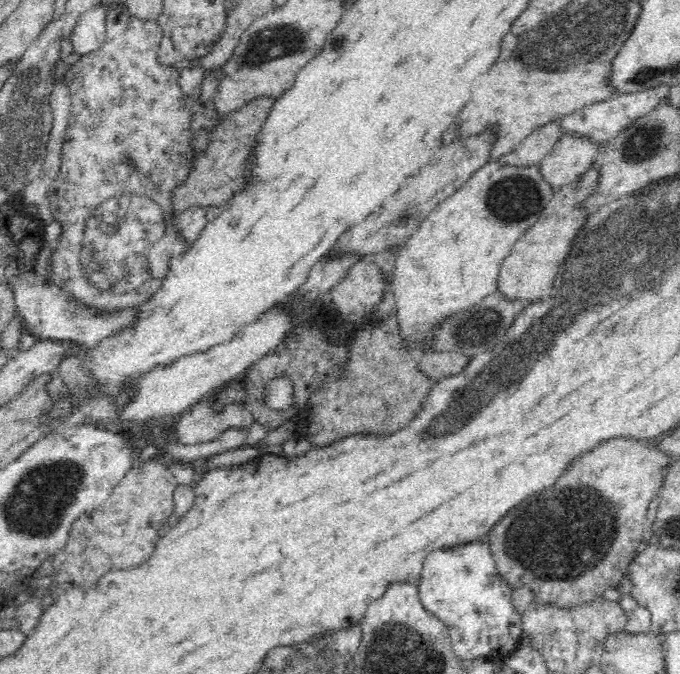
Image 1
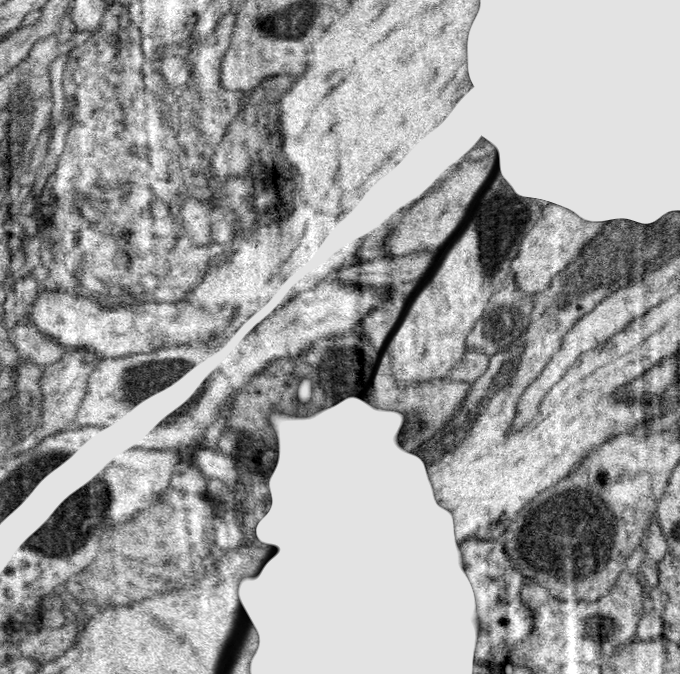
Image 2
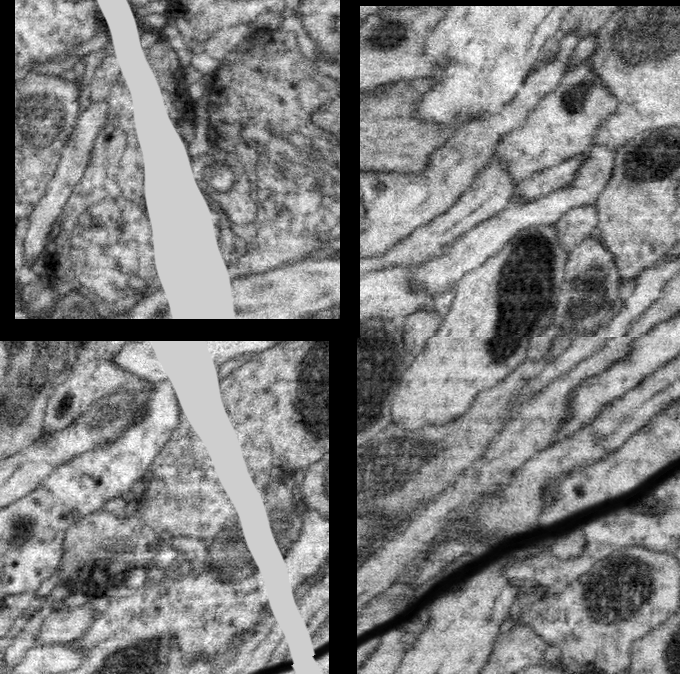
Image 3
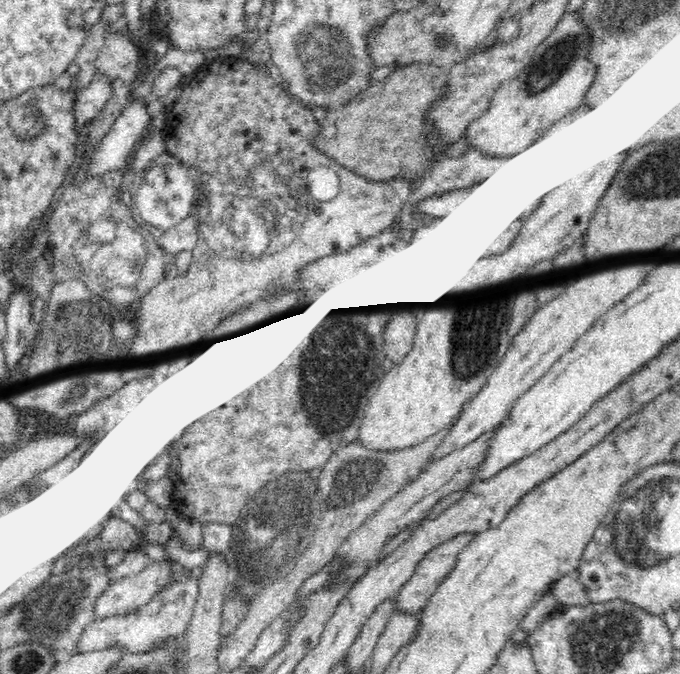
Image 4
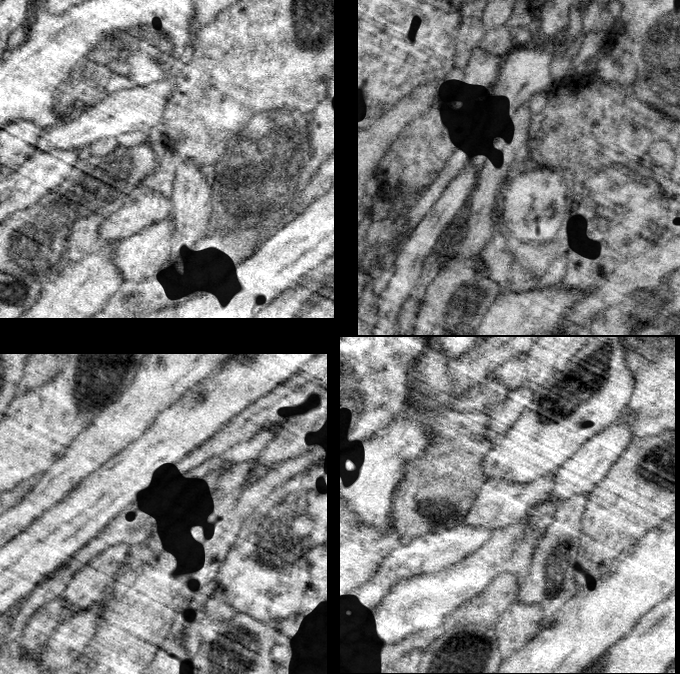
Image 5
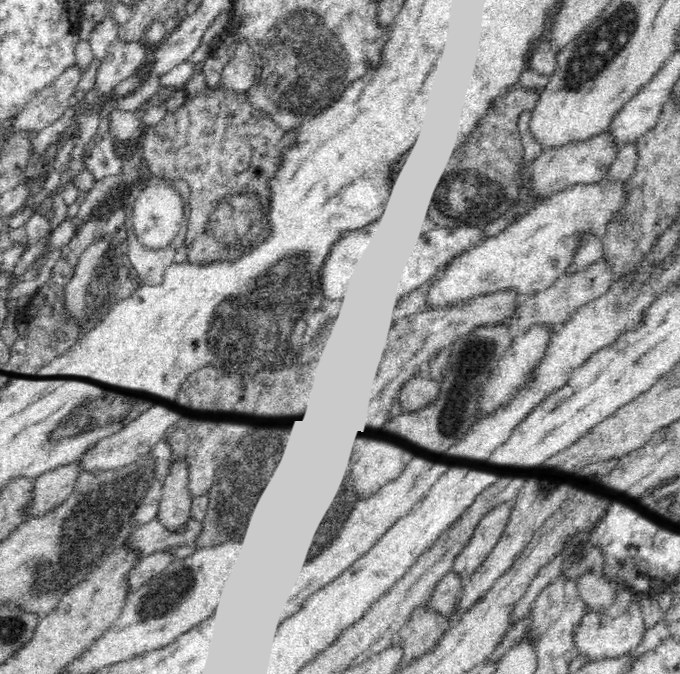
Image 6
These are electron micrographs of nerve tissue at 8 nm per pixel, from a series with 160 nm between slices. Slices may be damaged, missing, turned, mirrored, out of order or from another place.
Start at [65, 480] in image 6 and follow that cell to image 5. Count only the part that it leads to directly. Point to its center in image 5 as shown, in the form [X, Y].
[42, 173]

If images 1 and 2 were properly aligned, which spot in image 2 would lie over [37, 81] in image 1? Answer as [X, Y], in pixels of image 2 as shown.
[27, 69]

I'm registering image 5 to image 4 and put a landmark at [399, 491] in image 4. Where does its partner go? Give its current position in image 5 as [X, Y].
[38, 505]

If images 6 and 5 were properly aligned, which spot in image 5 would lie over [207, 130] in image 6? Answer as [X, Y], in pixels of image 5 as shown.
[587, 131]

